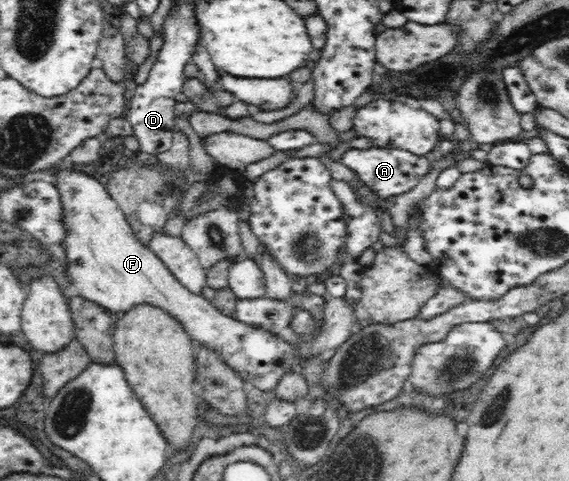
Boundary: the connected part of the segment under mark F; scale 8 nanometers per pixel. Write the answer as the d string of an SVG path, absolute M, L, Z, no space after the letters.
M60 169L55 186L61 199L62 227L66 227L63 240L68 261L64 269L78 289L78 295L119 315L143 302L160 306L182 322L188 336L196 340L198 346L208 346L218 352L228 366L240 373L240 378L252 382L254 387L262 391L276 389L280 378L291 371L294 359L308 359L325 349L338 348L352 335L356 313L354 303L346 297L326 298L320 332L307 342L280 340L277 334L227 317L203 295L185 288L152 252L151 246L140 241L119 202L98 179L82 171Z

